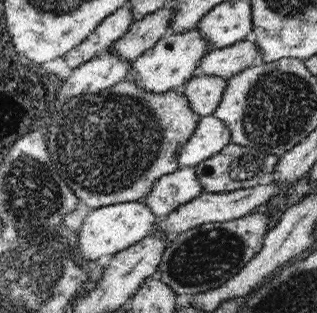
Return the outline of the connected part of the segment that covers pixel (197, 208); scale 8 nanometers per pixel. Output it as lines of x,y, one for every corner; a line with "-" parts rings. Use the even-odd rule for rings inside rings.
268,182
261,186
246,188
241,190
229,191
227,193
208,193
200,194
192,202
181,205
178,210
169,214
168,218
157,224
154,228
160,230
166,237
173,237
182,234
185,231
193,230
195,227
205,223
227,222
240,219
242,216
251,214
256,207
270,202
274,195
278,195
282,188
276,185
276,182

